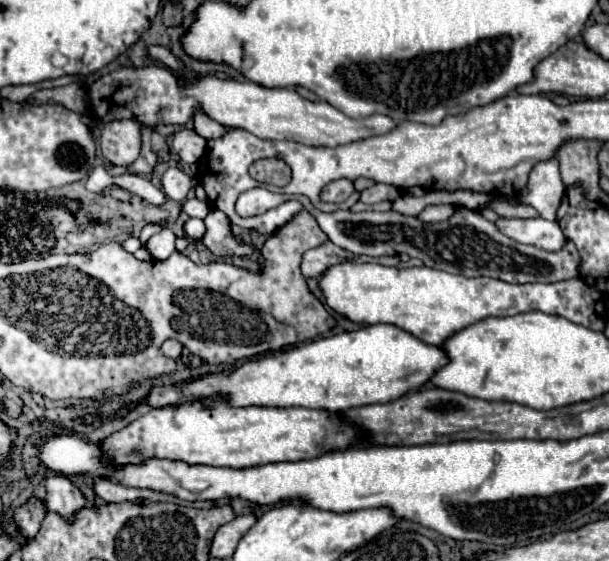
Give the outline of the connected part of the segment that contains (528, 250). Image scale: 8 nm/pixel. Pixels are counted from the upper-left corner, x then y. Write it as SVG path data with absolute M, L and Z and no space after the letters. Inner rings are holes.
M263 187L249 189L239 195L237 199L237 213L241 217L261 215L273 207L279 207L281 203L297 199L319 223L321 231L339 245L345 251L351 251L355 255L401 255L407 253L409 257L421 259L427 267L441 269L447 273L457 273L465 277L493 277L507 283L553 283L563 279L579 277L577 265L579 265L579 253L577 247L567 241L565 249L557 253L549 253L543 249L537 249L533 245L521 245L509 237L505 237L495 223L483 219L473 209L457 209L451 219L441 223L423 223L417 217L405 217L397 211L377 213L377 211L335 211L335 213L321 213L311 205L311 201L305 195L281 195L273 193Z

